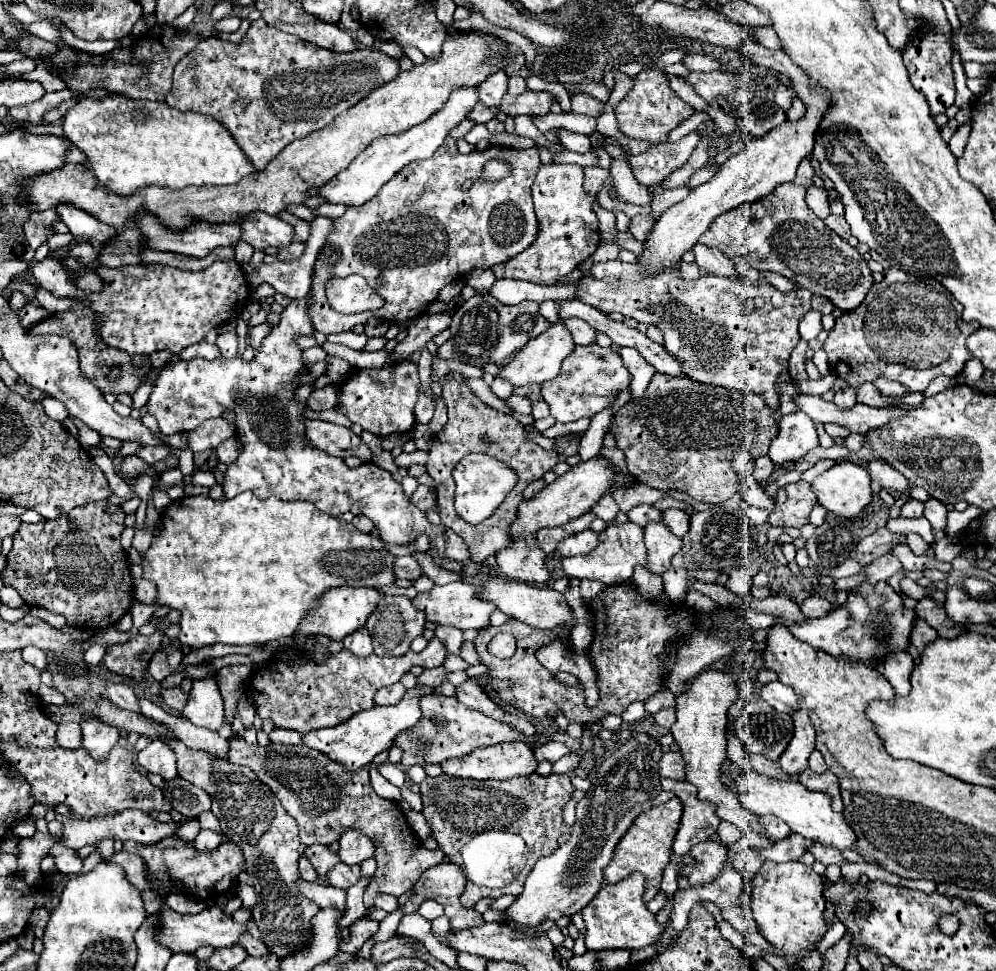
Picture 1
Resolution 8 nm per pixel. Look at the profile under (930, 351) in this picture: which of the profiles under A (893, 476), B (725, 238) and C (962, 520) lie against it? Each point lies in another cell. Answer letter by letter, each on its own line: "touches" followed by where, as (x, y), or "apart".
A: apart
B: touches (862, 301)
C: apart

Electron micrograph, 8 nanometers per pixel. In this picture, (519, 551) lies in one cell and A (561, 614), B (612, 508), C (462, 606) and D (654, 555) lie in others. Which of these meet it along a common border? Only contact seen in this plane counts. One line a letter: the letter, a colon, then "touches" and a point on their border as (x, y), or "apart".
A: touches (529, 583)
B: touches (599, 500)
C: apart
D: apart

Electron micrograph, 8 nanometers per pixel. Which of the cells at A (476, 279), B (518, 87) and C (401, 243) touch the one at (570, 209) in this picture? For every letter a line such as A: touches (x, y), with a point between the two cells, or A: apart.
A: touches (493, 273)
B: apart
C: touches (537, 222)

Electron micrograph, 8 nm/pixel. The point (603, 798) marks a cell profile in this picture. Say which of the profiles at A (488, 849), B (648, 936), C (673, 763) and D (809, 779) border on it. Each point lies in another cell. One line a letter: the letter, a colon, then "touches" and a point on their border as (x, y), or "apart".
A: touches (533, 867)
B: touches (593, 898)
C: touches (657, 765)
D: apart

